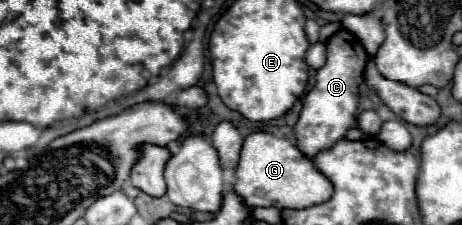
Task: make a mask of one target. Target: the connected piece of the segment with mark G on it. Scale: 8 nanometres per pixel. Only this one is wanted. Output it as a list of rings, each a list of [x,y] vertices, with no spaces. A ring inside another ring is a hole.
[[[266,131],[250,133],[244,139],[240,161],[236,167],[234,191],[242,203],[250,209],[254,207],[278,207],[278,209],[304,209],[320,205],[332,197],[332,183],[312,167],[300,149],[290,139],[274,137]],[[258,191],[262,195],[258,195]]]

